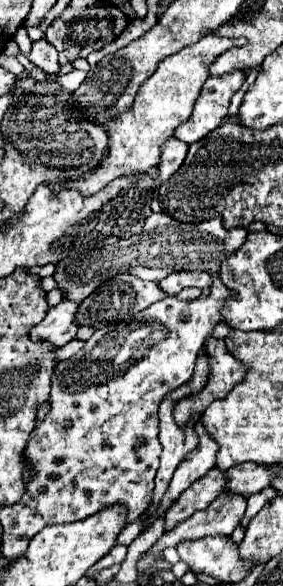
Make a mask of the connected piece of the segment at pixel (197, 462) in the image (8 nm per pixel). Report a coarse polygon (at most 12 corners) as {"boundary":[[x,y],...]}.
{"boundary":[[196,424],[198,446],[180,462],[160,508],[168,506],[216,464],[216,442]]}

